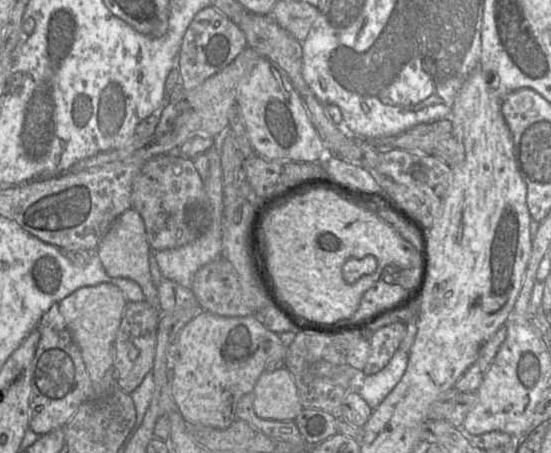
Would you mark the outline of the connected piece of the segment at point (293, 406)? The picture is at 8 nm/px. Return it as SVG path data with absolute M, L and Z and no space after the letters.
M285 367L273 372L264 371L251 394L255 413L262 419L294 421L304 409L293 376Z

